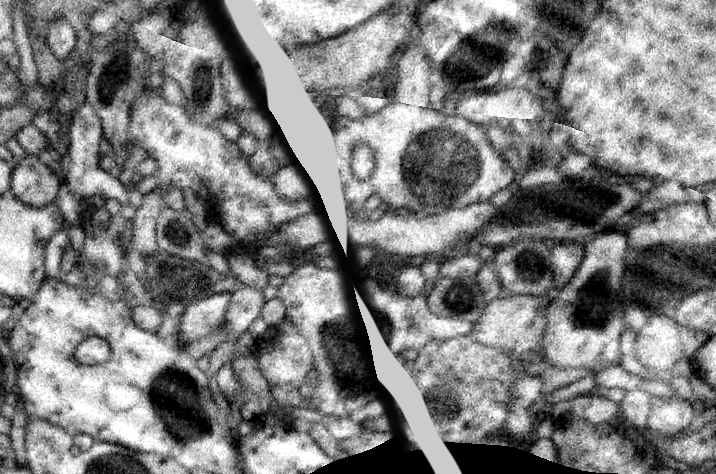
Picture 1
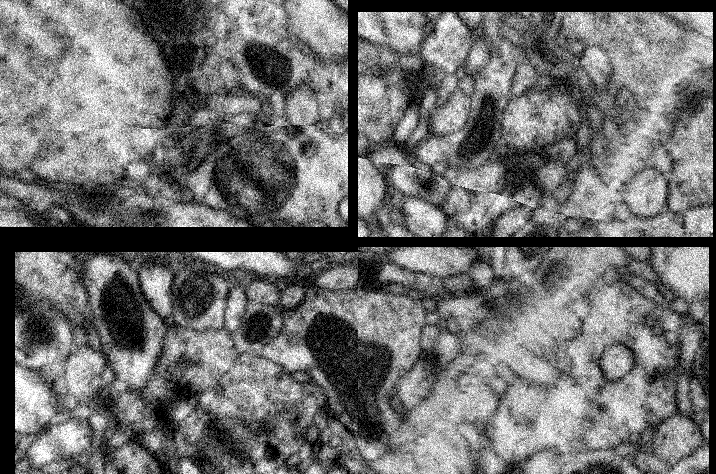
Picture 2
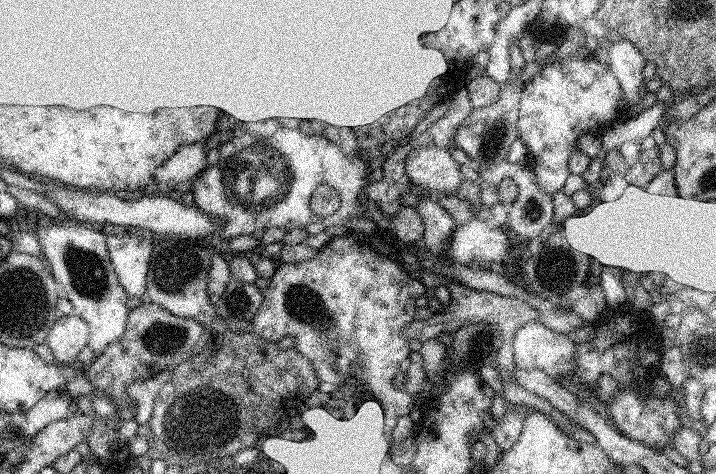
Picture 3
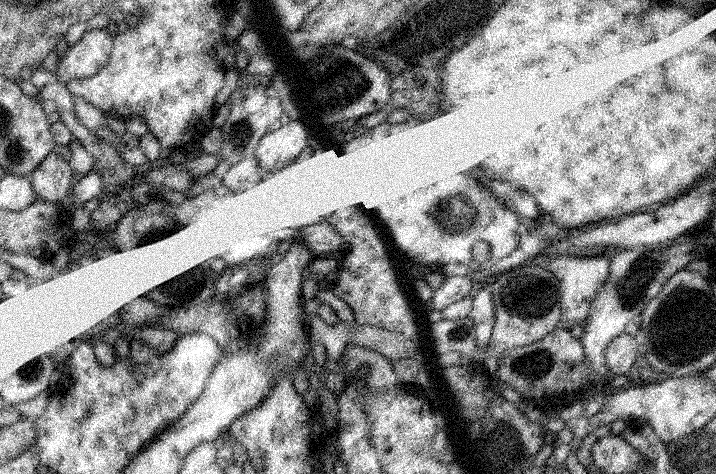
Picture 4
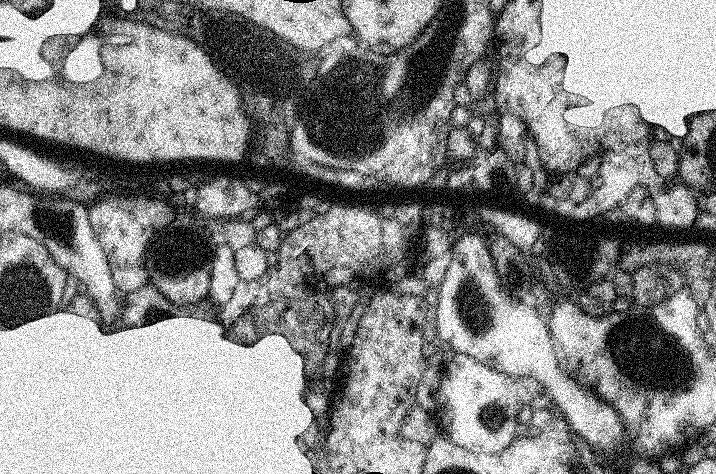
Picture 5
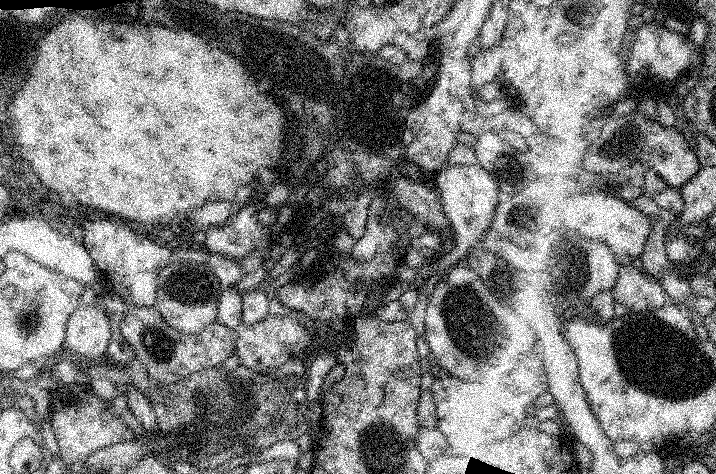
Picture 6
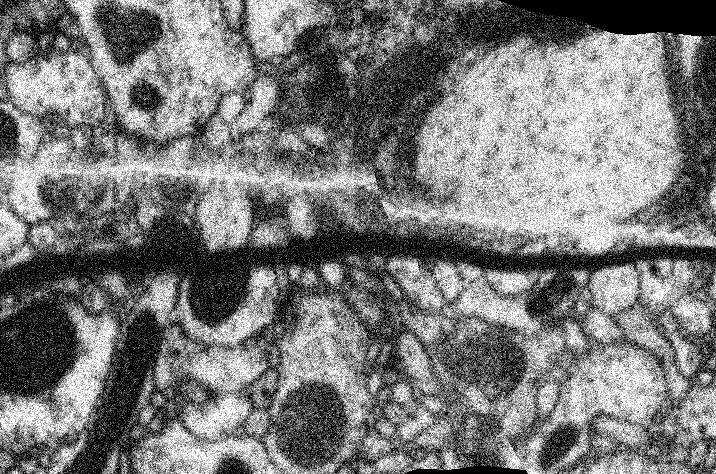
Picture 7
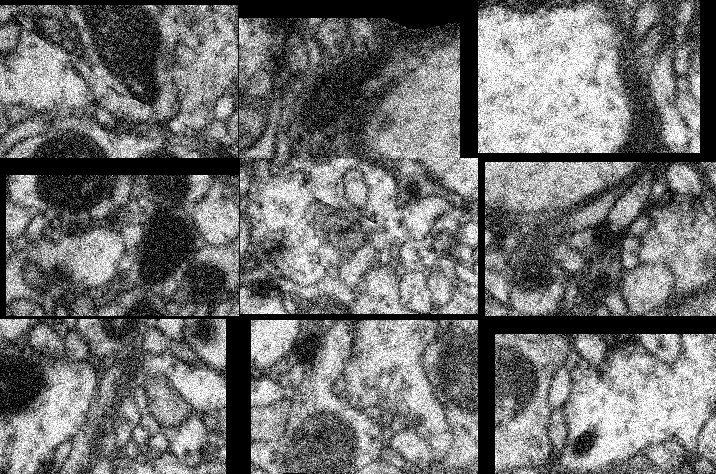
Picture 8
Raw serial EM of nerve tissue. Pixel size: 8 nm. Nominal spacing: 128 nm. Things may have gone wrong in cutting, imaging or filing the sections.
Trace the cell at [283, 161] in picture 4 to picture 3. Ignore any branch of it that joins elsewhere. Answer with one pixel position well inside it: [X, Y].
[431, 169]

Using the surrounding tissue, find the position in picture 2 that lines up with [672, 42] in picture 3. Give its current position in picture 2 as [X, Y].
[649, 60]

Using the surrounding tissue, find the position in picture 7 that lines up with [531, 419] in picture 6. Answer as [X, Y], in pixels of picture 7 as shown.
[176, 415]

